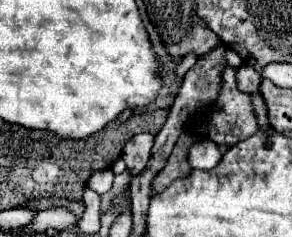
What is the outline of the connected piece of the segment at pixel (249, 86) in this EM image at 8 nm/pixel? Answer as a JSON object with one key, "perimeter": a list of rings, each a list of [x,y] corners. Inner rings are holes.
{"perimeter":[[[242,65],[238,69],[238,89],[244,93],[256,93],[260,87],[260,75],[250,67],[250,65]]]}

